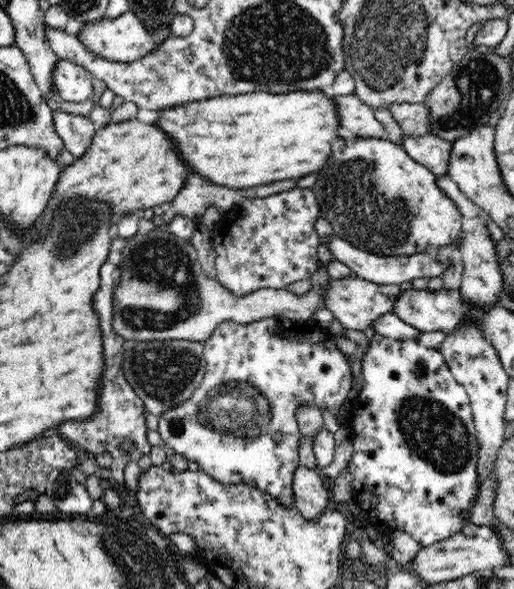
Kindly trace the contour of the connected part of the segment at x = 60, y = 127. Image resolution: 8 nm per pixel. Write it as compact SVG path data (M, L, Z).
M59 109L53 112L56 134L63 140L65 149L80 158L91 145L93 135L97 131L96 126L83 115L62 112Z

